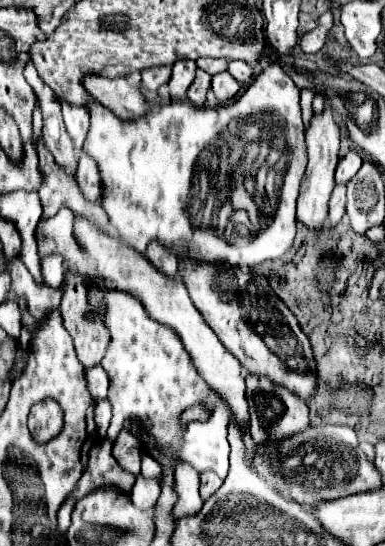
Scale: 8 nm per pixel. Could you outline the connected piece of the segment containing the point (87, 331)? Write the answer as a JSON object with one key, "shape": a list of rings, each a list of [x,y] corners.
{"shape":[[[66,276],[59,310],[67,332],[73,336],[74,347],[79,350],[83,366],[89,368],[99,364],[105,354],[109,334],[101,322],[93,322],[93,318],[87,316],[87,286],[81,276]]]}

